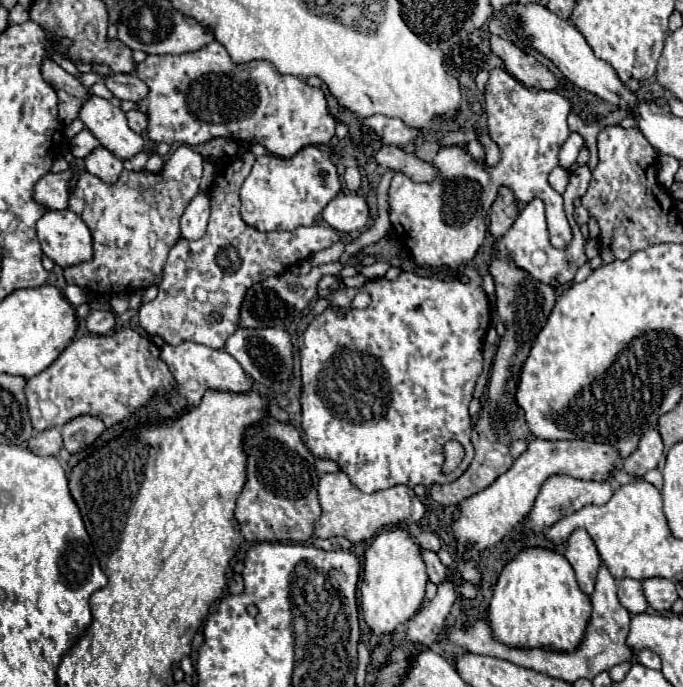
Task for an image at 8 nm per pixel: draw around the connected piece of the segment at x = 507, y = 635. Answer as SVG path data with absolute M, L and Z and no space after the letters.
M524 547L510 559L492 591L490 627L510 647L552 647L554 651L572 649L584 637L592 603L580 589L574 569L564 555L546 547Z

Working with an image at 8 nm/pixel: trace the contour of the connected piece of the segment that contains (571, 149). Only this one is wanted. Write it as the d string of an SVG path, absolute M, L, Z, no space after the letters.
M572 133L568 137L568 141L564 143L562 151L560 151L560 167L568 169L570 165L574 165L576 157L578 157L578 151L584 147L584 139L578 135L578 133Z

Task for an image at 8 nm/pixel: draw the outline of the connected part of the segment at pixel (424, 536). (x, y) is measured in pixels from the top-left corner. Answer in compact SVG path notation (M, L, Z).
M422 531L418 537L418 543L422 549L430 549L430 551L438 551L440 549L440 539L434 531Z

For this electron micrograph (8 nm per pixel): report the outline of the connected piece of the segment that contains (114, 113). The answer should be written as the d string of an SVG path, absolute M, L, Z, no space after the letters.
M90 93L82 103L78 117L84 121L86 129L90 129L94 137L122 161L144 149L142 137L128 127L124 111L108 99Z

